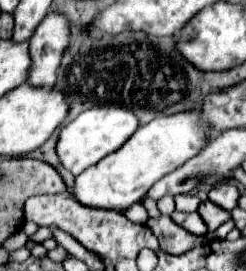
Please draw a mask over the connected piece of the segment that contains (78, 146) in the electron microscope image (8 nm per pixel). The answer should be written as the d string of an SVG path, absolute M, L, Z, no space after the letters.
M96 106L92 110L82 112L76 120L66 124L60 132L58 140L58 156L64 168L68 168L74 176L90 168L92 164L98 164L104 156L116 152L138 128L138 118L128 108L116 108L116 106Z

